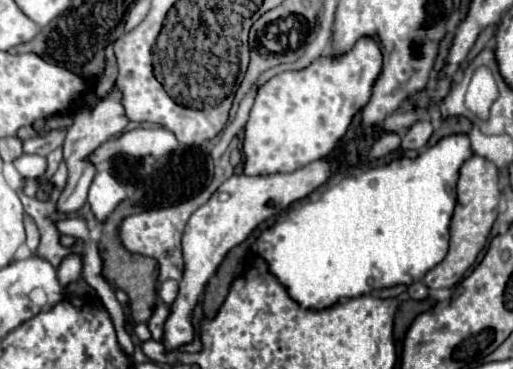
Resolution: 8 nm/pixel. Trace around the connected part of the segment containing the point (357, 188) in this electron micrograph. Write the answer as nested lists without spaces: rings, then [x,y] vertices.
[[[456,133],[442,137],[434,147],[418,153],[416,159],[394,159],[387,165],[346,175],[266,229],[258,237],[258,253],[268,261],[270,271],[288,289],[290,297],[308,309],[324,309],[338,303],[338,299],[366,295],[398,283],[410,285],[422,281],[446,257],[448,225],[456,207],[458,171],[472,153],[470,137]]]

